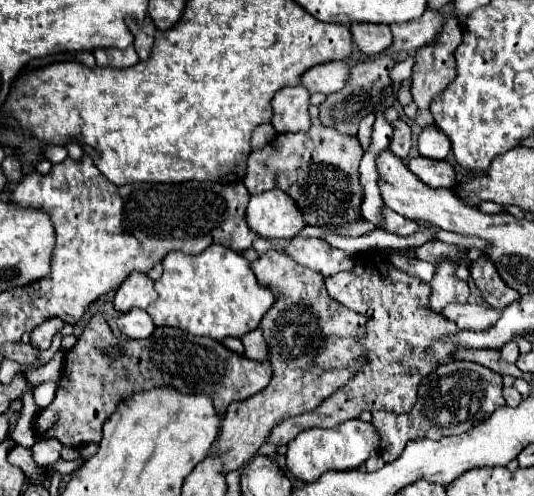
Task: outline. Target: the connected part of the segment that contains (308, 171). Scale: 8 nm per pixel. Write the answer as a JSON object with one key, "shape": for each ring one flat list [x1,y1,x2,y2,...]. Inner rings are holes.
{"shape":[[311,105,309,114,312,123,309,131,279,133,265,147,251,151,243,183,253,195,267,189,283,189,297,203,305,225,327,227,327,235,335,235,337,229,345,227,347,223,363,221,361,203,365,195,359,181,359,161,363,157,363,147,355,135,343,135,337,129,323,125,319,121,318,106],[313,147,317,147,317,151,313,151]]}

